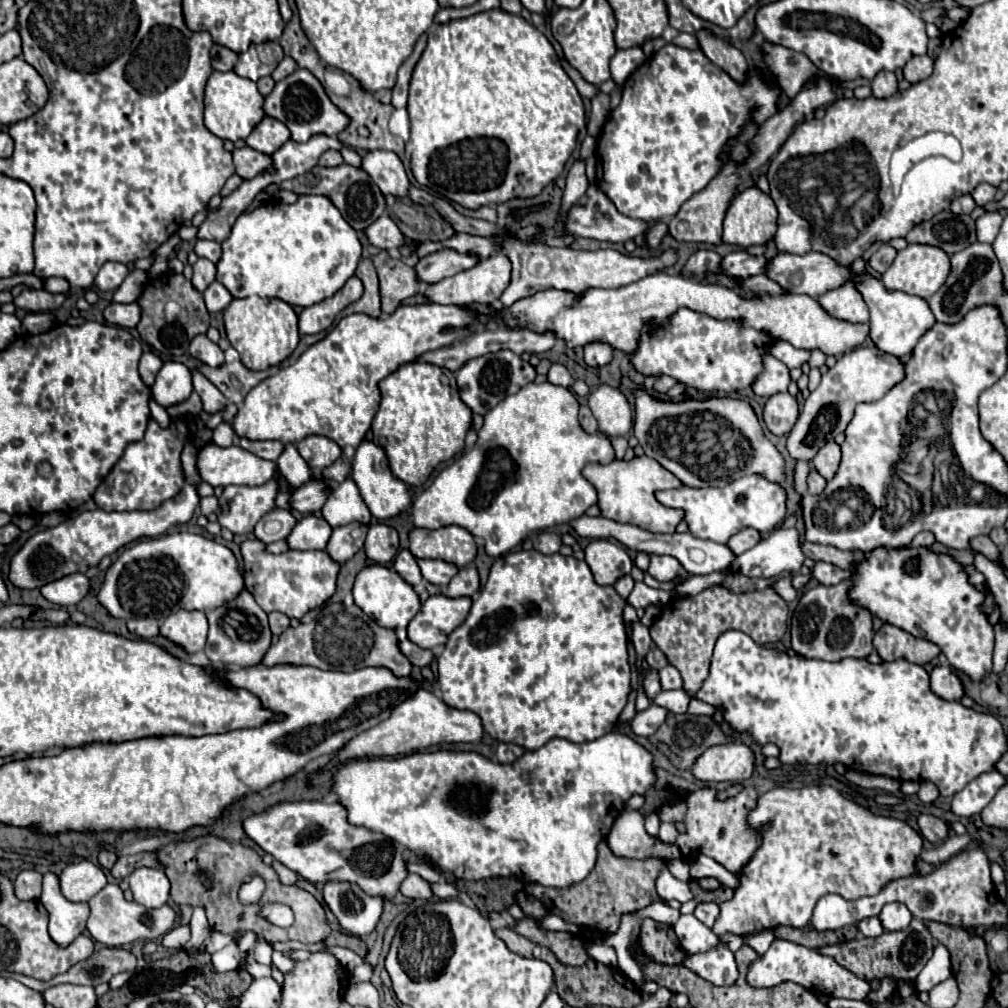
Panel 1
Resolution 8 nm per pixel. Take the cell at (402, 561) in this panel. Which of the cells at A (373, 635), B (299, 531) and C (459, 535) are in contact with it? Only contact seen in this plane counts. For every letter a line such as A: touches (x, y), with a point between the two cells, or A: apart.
A: apart
B: apart
C: touches (412, 553)

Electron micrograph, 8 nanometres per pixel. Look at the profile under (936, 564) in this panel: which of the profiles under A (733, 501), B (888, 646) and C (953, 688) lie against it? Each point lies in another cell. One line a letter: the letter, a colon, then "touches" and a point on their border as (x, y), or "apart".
A: apart
B: touches (914, 635)
C: touches (953, 667)

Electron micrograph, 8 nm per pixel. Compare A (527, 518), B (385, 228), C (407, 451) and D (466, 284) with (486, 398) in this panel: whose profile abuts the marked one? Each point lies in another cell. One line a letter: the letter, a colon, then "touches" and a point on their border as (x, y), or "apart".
A: touches (506, 396)
B: apart
C: touches (460, 396)
D: apart

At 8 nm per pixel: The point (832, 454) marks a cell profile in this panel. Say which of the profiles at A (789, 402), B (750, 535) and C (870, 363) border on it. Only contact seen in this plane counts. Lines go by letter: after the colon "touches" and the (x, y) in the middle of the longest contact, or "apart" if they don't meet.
A: apart
B: apart
C: touches (820, 448)

